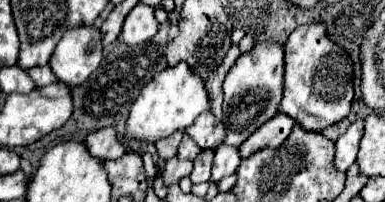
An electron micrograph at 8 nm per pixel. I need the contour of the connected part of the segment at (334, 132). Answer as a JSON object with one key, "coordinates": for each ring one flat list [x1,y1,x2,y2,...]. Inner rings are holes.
{"coordinates":[[341,119,339,123,335,123,335,125,331,125,331,127,325,127,325,129,323,129,323,135,327,135,327,139,331,139,331,141,337,141,337,139,347,131,349,125,351,125,349,119]]}

